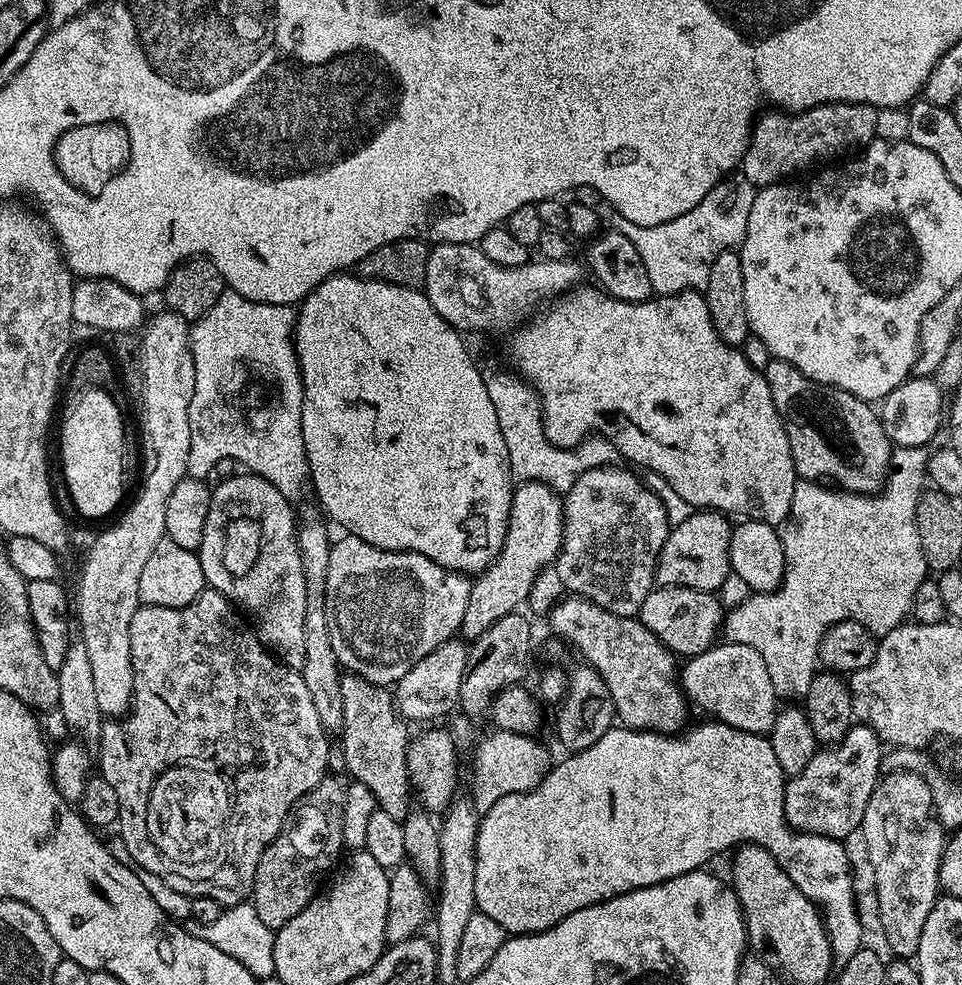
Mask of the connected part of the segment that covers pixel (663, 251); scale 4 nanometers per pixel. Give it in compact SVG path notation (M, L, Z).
M742 174L725 178L694 206L694 210L686 210L678 218L670 218L670 222L662 222L662 226L634 226L634 222L626 222L626 218L616 216L614 222L615 231L626 234L630 242L638 250L642 257L642 263L646 265L646 271L650 277L650 286L656 296L673 296L679 292L691 292L703 290L710 282L710 266L714 266L714 258L723 252L731 252L741 242L746 234L746 222L750 222L750 206L754 206L754 198L758 189Z

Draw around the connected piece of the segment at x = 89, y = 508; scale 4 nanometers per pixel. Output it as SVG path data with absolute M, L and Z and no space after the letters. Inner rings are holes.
M90 388L81 393L80 401L60 428L60 465L77 513L88 520L100 520L115 513L125 499L124 416L108 390Z

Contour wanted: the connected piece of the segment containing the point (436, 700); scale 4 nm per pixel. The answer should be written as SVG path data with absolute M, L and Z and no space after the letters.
M460 638L447 640L436 647L421 662L408 670L393 689L393 700L400 716L405 721L434 722L436 718L451 715L459 705L462 678L468 668L469 647Z

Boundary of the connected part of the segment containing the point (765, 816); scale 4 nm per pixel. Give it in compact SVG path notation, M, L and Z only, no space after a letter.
M719 722L700 724L697 728L689 727L679 734L665 734L663 732L640 732L636 728L613 726L609 728L594 746L581 752L565 755L565 760L553 763L544 781L536 789L526 793L508 794L499 798L490 810L480 816L480 832L476 835L476 906L479 911L486 913L498 926L502 926L505 933L517 936L527 936L530 932L545 932L552 928L562 918L574 914L574 910L582 910L586 906L594 906L603 900L633 892L639 888L649 888L655 884L666 882L670 878L678 878L687 872L703 869L707 860L715 858L719 852L735 849L742 844L757 844L770 854L790 874L790 882L806 894L812 903L822 909L824 928L828 932L828 941L832 951L832 959L837 969L844 968L854 954L863 947L862 924L859 922L859 912L856 909L854 886L852 885L852 870L847 861L843 843L831 836L819 836L809 832L798 832L786 822L784 813L784 786L786 777L782 766L778 766L778 757L774 754L774 746L767 735L746 733L734 727Z

